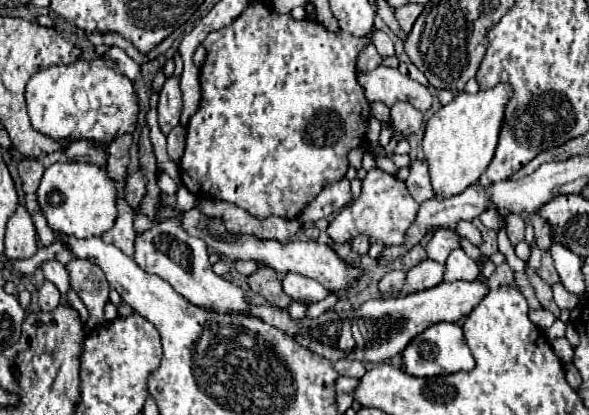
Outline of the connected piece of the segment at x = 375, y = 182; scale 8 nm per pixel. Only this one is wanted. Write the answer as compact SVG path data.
M370 170L366 180L362 182L362 196L342 208L334 222L328 226L328 234L334 242L348 242L356 234L368 234L370 242L384 242L386 246L398 246L406 240L406 228L414 224L414 216L418 216L420 204L406 192L404 180L386 174L384 170Z

